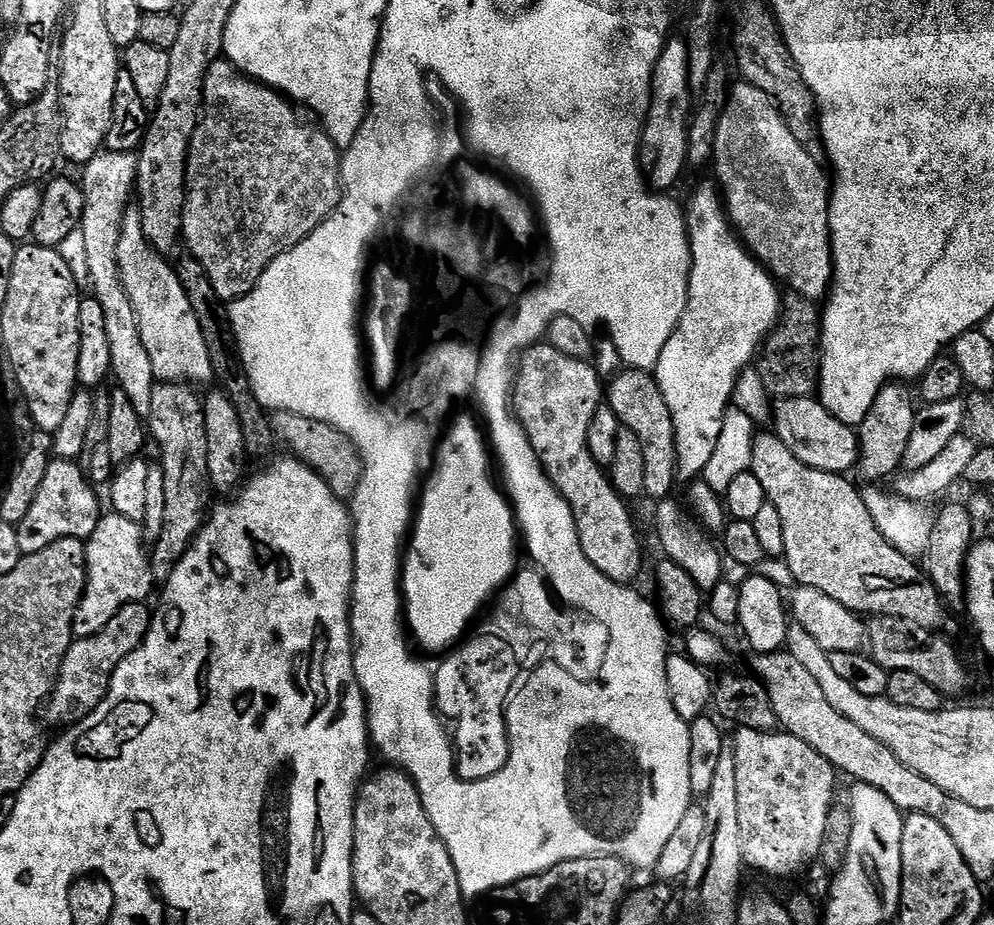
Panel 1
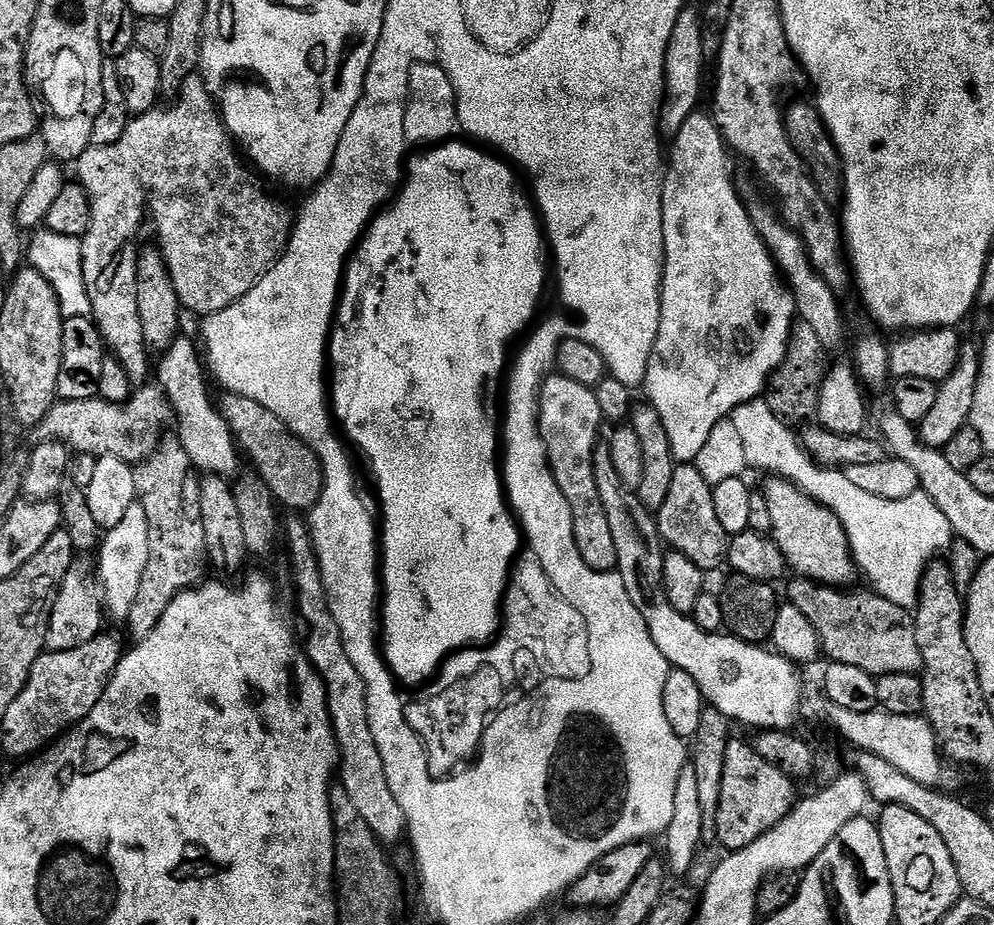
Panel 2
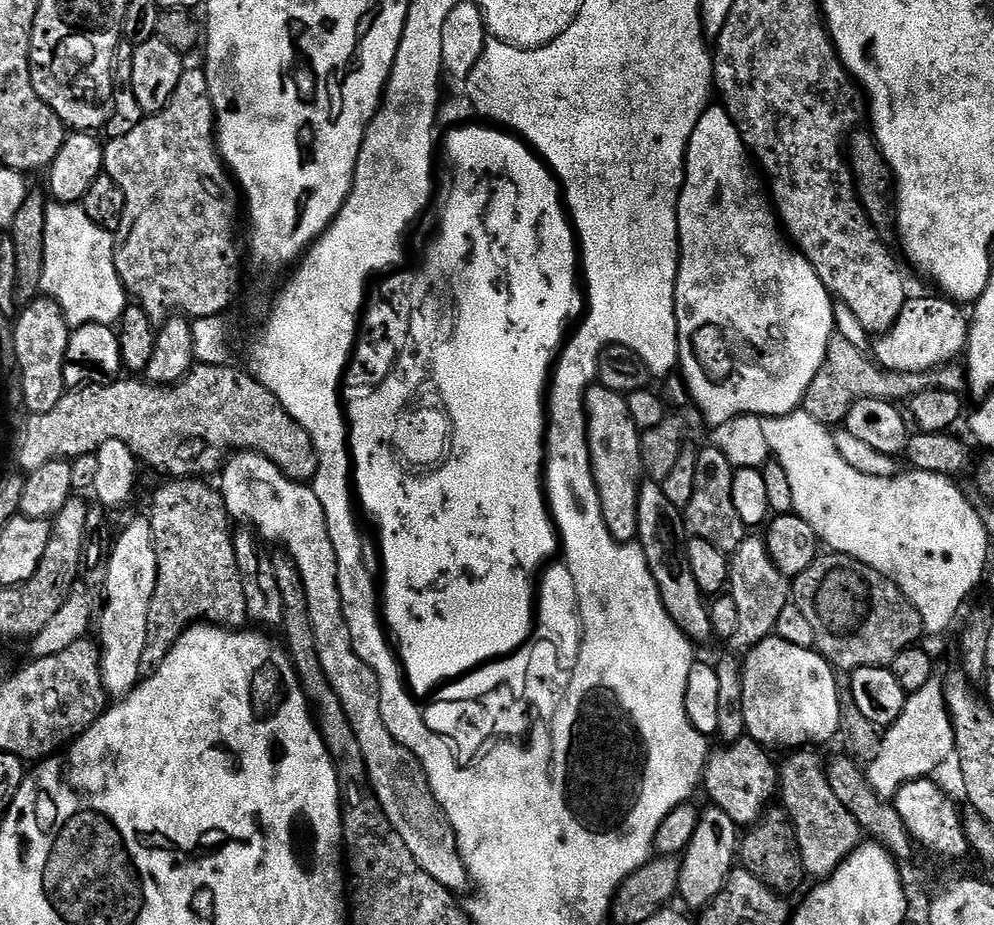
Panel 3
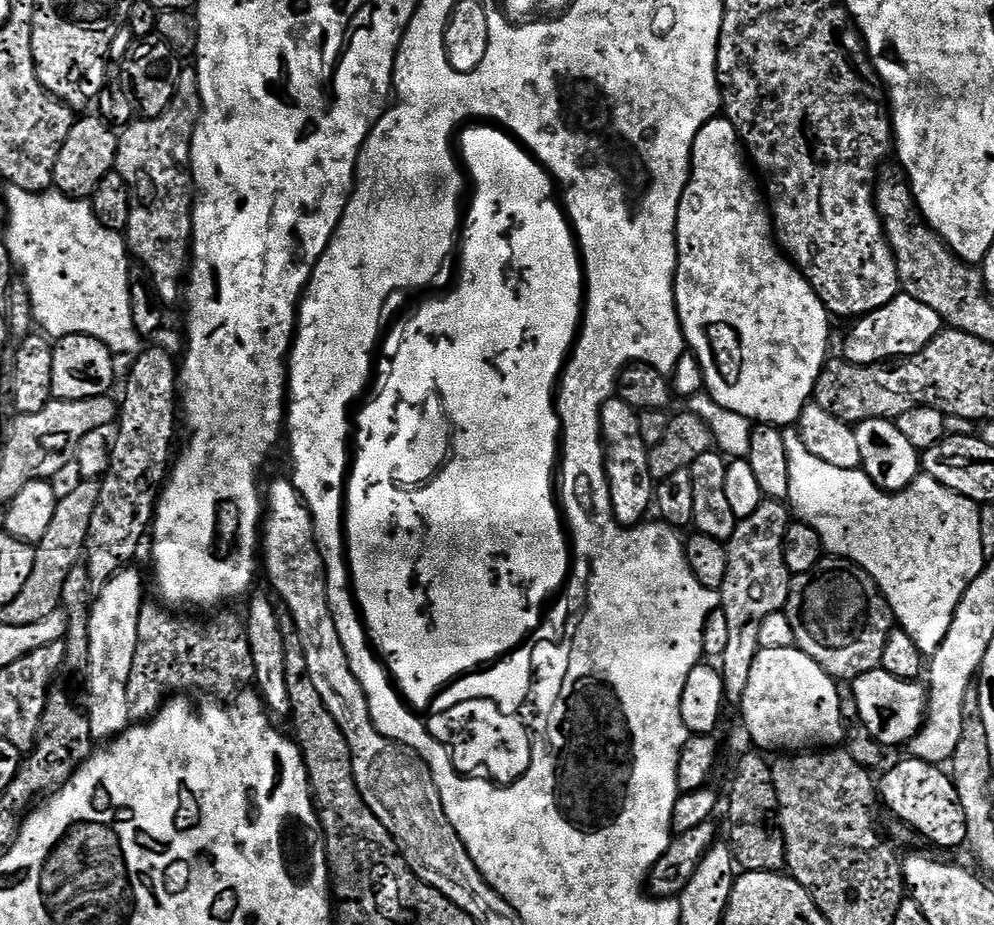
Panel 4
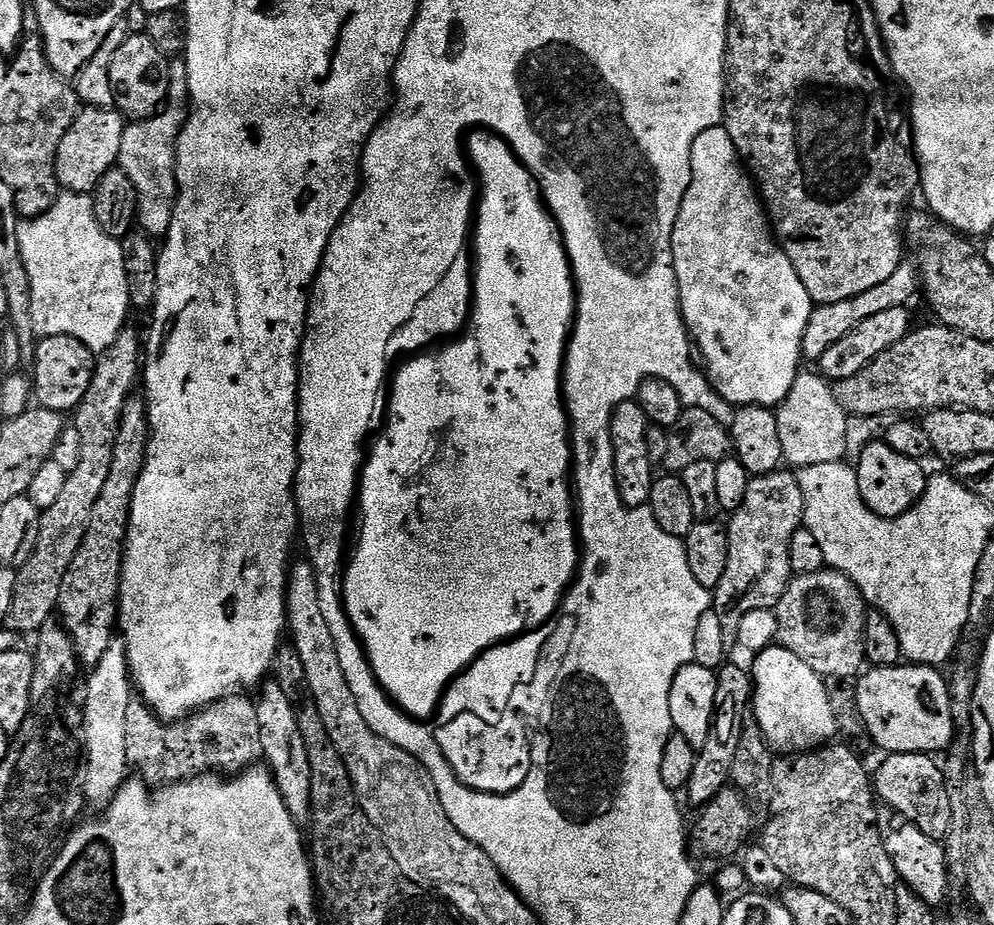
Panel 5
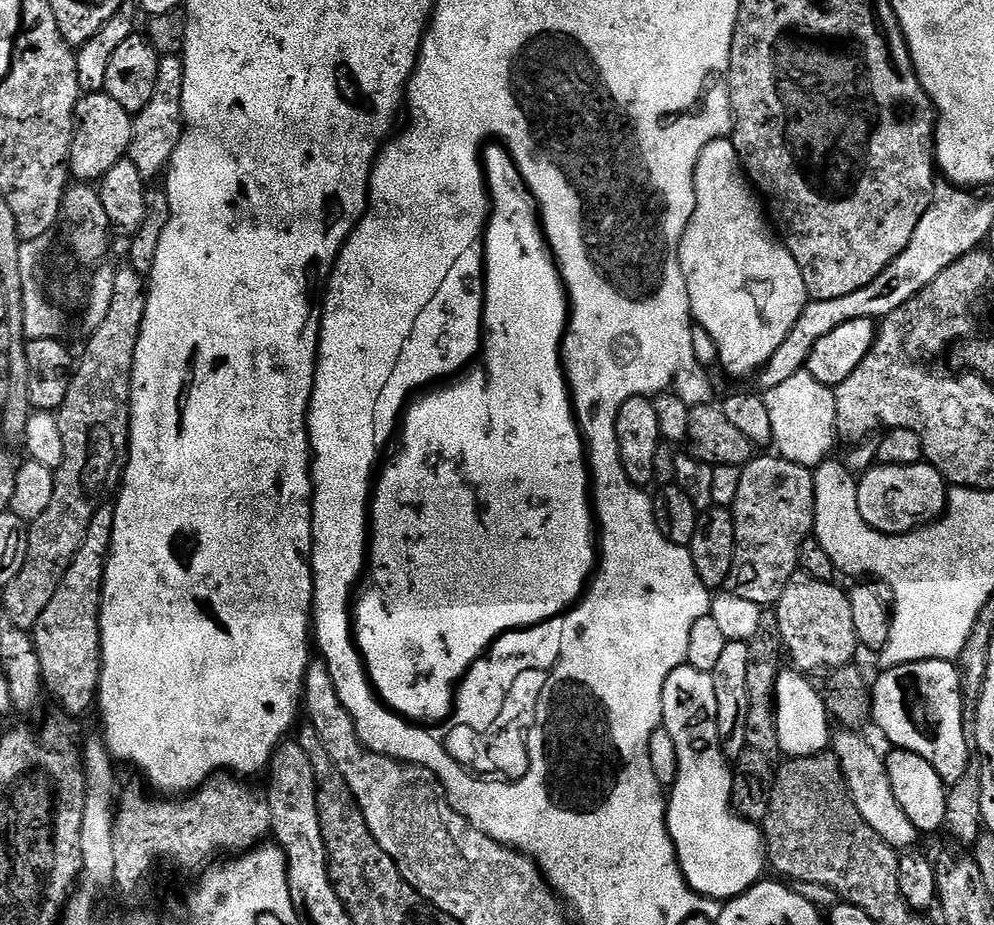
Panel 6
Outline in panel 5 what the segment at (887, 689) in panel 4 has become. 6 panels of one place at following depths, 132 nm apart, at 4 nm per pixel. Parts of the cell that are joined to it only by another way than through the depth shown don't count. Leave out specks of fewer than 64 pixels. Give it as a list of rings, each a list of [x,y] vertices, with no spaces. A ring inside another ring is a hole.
[[[908,662],[895,668],[872,668],[859,677],[861,680],[855,685],[857,706],[877,749],[885,748],[883,751],[888,754],[940,754],[950,747],[956,727],[952,717],[948,680],[945,673],[943,676],[940,672],[943,671],[932,666]]]

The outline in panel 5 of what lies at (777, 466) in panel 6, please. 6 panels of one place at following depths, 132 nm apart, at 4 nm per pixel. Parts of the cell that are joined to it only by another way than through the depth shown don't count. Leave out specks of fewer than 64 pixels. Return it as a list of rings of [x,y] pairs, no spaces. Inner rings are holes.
[[[781,470],[753,476],[746,486],[742,506],[731,513],[726,527],[730,538],[730,562],[714,590],[714,610],[722,621],[726,642],[736,644],[738,626],[750,610],[775,609],[794,573],[790,566],[790,538],[804,523],[804,495],[795,471]]]

